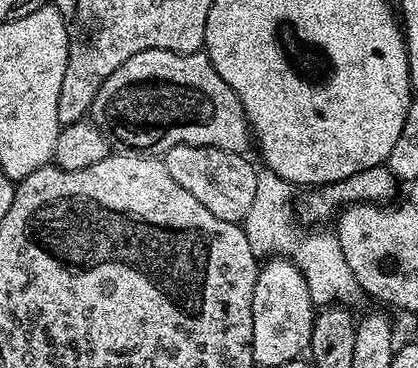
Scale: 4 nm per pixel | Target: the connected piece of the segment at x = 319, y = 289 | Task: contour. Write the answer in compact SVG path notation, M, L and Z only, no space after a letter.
M267 167L257 168L256 178L258 187L254 191L254 203L250 203L250 211L246 211L242 222L246 239L250 239L250 251L257 255L268 255L264 253L270 252L272 245L292 245L291 260L302 271L306 287L310 287L313 306L323 307L339 303L356 307L360 300L365 300L366 294L358 279L354 279L354 271L350 271L350 266L346 263L346 255L342 255L342 247L335 232L305 231L299 220L293 216L294 186Z

